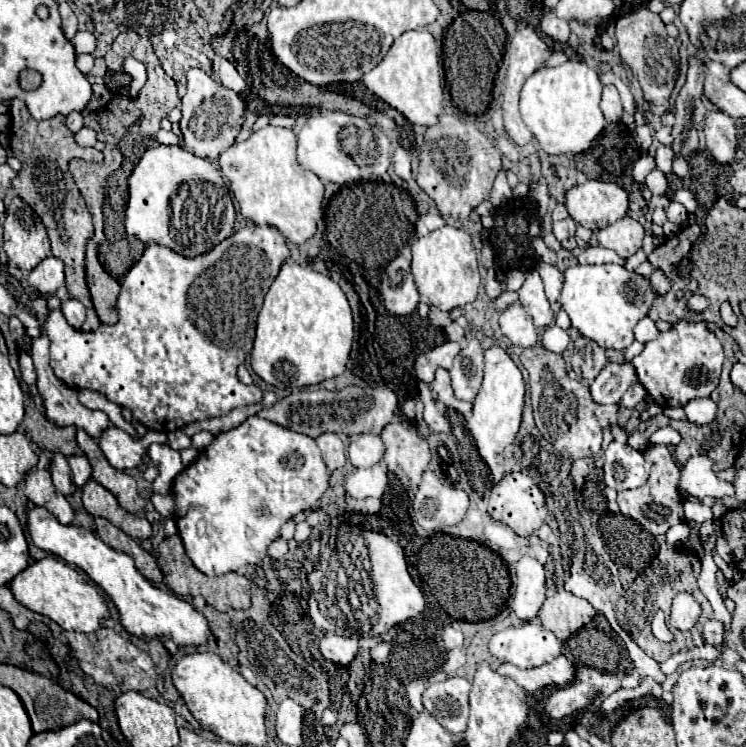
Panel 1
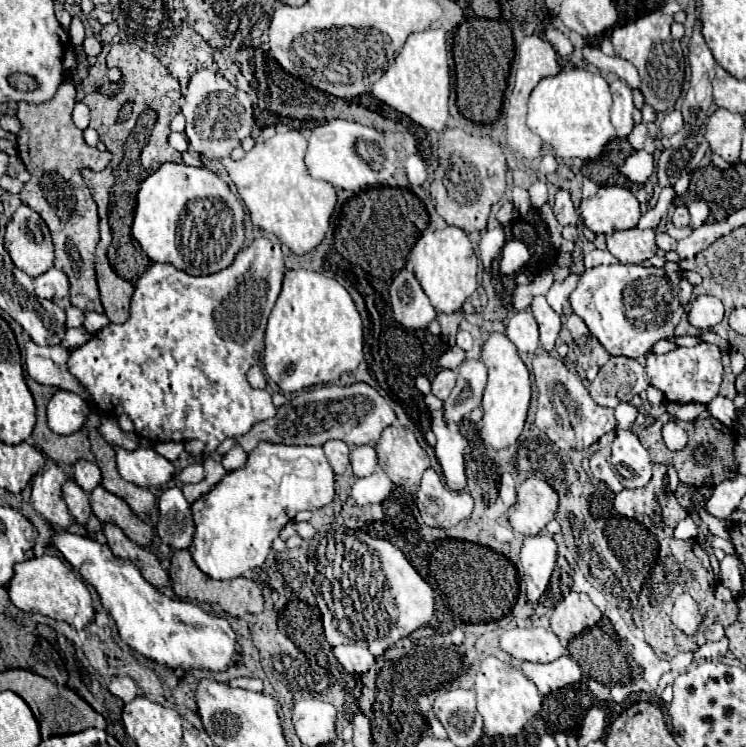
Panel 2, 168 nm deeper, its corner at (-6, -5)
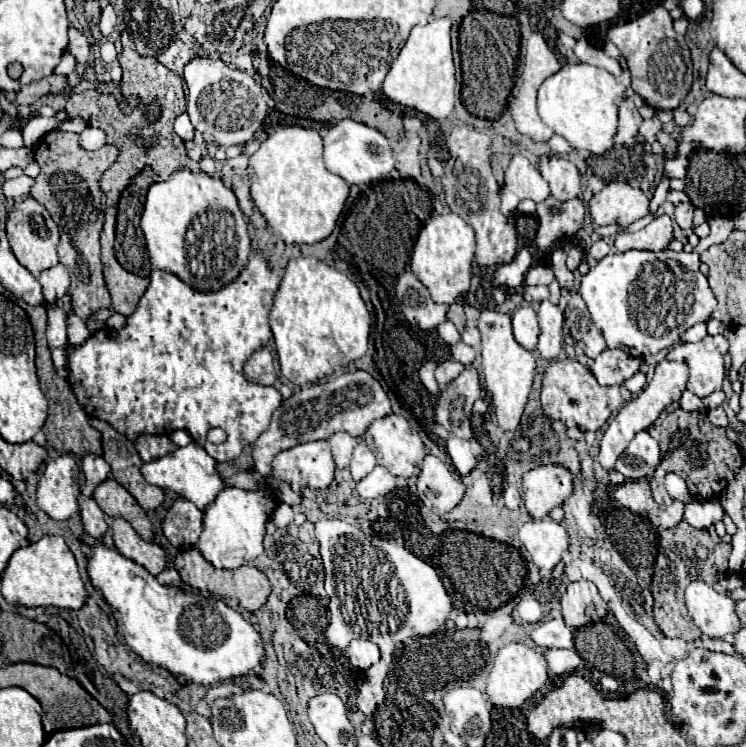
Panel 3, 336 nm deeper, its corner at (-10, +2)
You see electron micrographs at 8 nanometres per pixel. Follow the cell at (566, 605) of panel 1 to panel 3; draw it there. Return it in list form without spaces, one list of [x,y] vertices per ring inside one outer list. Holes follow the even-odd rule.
[[[571,582],[561,596],[561,614],[569,628],[583,628],[607,614],[607,602],[599,596],[593,582]]]

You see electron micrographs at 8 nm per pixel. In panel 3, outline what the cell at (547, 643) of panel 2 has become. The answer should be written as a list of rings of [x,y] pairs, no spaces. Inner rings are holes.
[[[561,618],[537,622],[529,632],[529,640],[539,648],[573,648],[573,632]]]

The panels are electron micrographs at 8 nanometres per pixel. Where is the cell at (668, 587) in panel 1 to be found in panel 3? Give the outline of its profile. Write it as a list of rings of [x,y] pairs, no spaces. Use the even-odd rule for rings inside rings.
[[[681,522],[675,528],[667,528],[659,534],[659,556],[655,560],[655,572],[653,572],[653,582],[651,582],[651,594],[653,594],[653,600],[655,600],[653,620],[665,636],[683,638],[683,643],[678,645],[681,648],[673,650],[671,653],[677,662],[687,658],[695,648],[704,648],[702,644],[693,642],[699,636],[702,637],[702,642],[705,640],[715,641],[715,638],[703,636],[699,632],[699,628],[695,628],[691,616],[687,614],[687,606],[685,606],[687,584],[693,582],[693,580],[705,580],[709,586],[714,586],[717,592],[730,596],[730,592],[721,587],[719,582],[727,572],[725,570],[727,562],[723,562],[723,570],[719,570],[719,564],[717,564],[713,552],[715,552],[715,544],[709,536],[709,532],[691,528],[687,522]],[[701,550],[707,550],[707,554],[703,554],[703,558],[701,558]],[[684,640],[687,640],[687,642]]]

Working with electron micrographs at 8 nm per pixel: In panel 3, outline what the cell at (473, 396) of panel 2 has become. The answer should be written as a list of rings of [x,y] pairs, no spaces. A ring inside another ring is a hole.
[[[471,364],[441,390],[439,402],[435,406],[437,422],[459,438],[471,438],[473,432],[469,418],[477,398],[481,398],[481,380],[479,370]]]

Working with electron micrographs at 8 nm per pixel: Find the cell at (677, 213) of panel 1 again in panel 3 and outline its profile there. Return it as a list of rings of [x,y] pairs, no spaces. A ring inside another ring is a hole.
[[[683,202],[679,206],[675,206],[675,220],[679,224],[681,230],[691,230],[693,226],[693,204],[691,202]]]

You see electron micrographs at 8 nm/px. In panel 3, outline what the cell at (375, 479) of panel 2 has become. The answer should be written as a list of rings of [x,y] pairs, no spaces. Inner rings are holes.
[[[377,466],[369,476],[357,482],[357,492],[365,500],[385,496],[387,492],[391,492],[391,488],[395,488],[395,476],[383,466]]]

